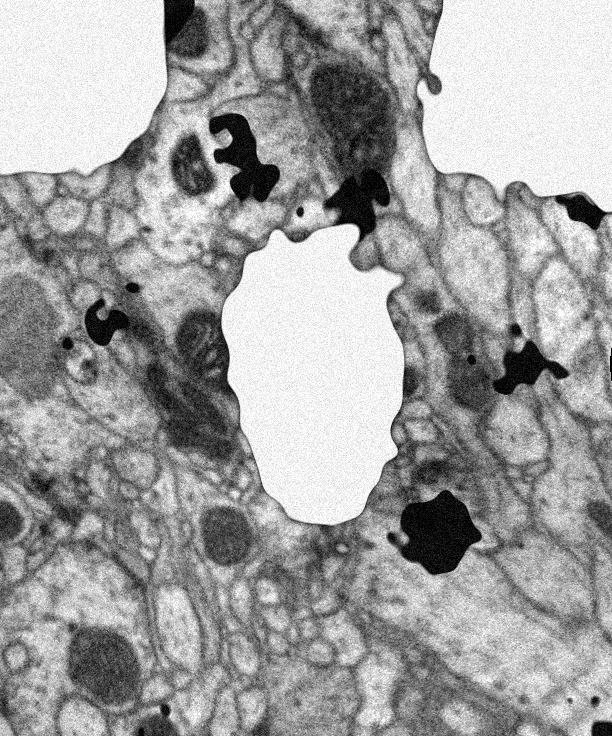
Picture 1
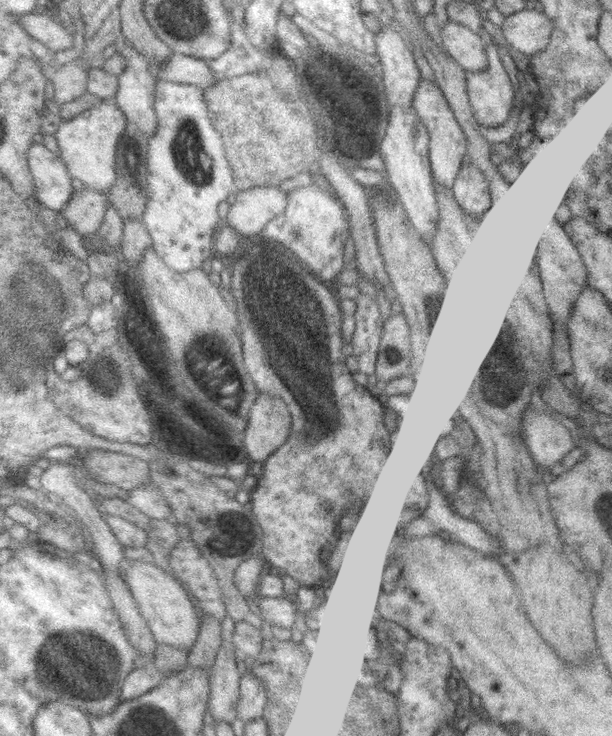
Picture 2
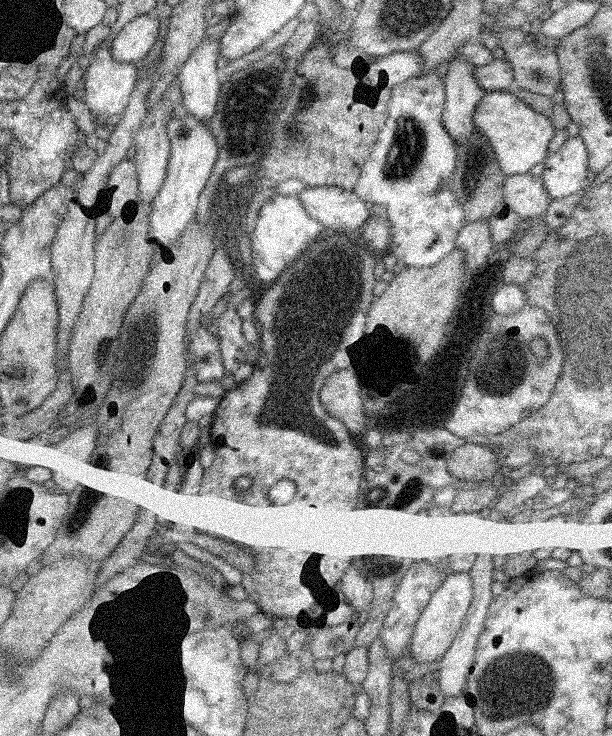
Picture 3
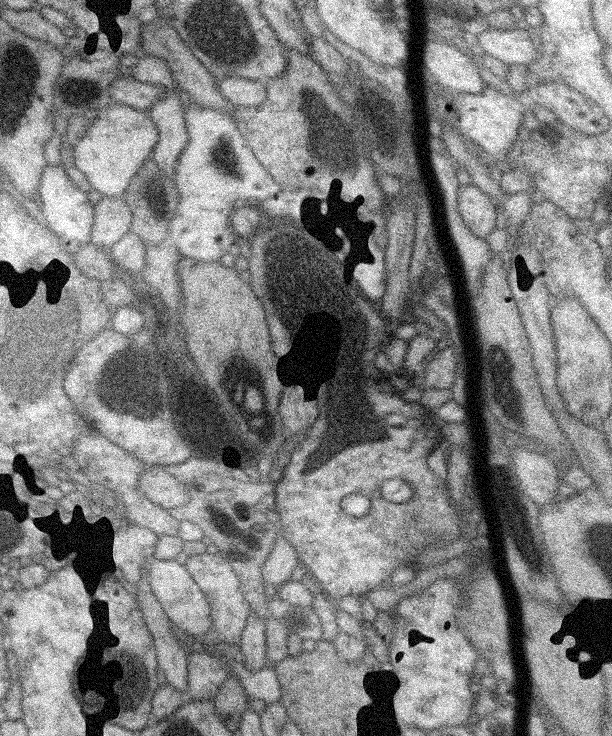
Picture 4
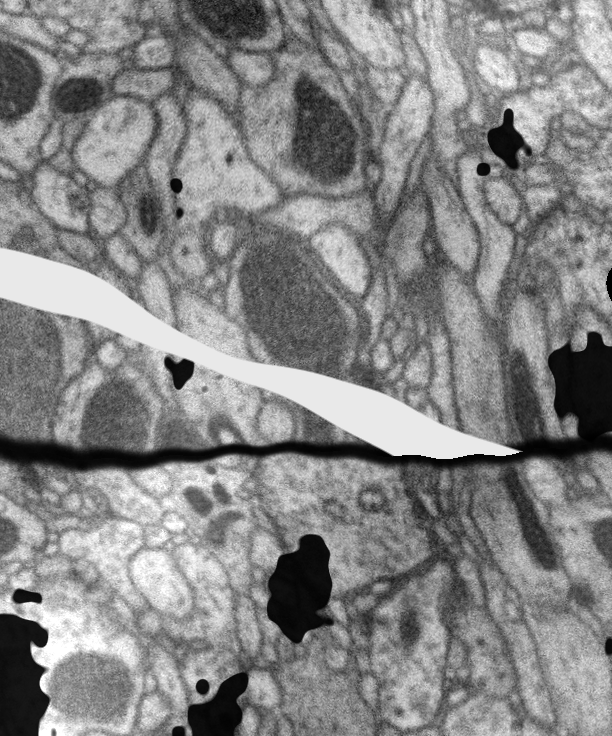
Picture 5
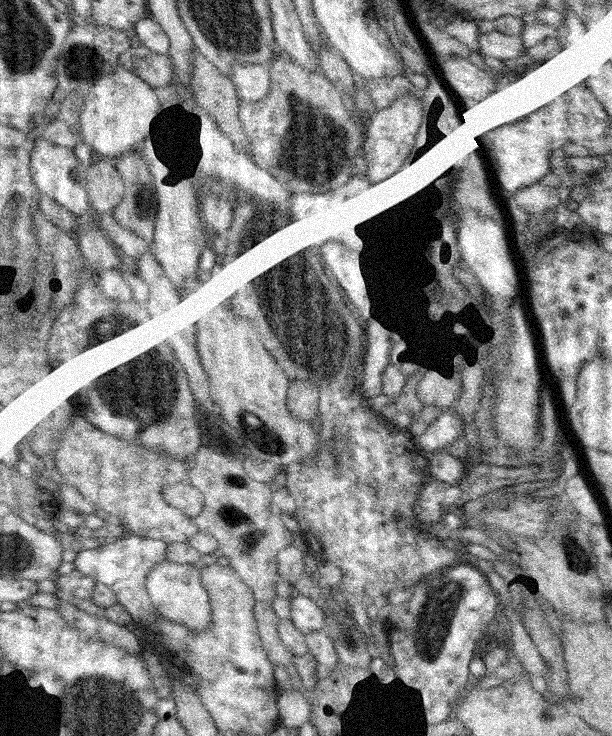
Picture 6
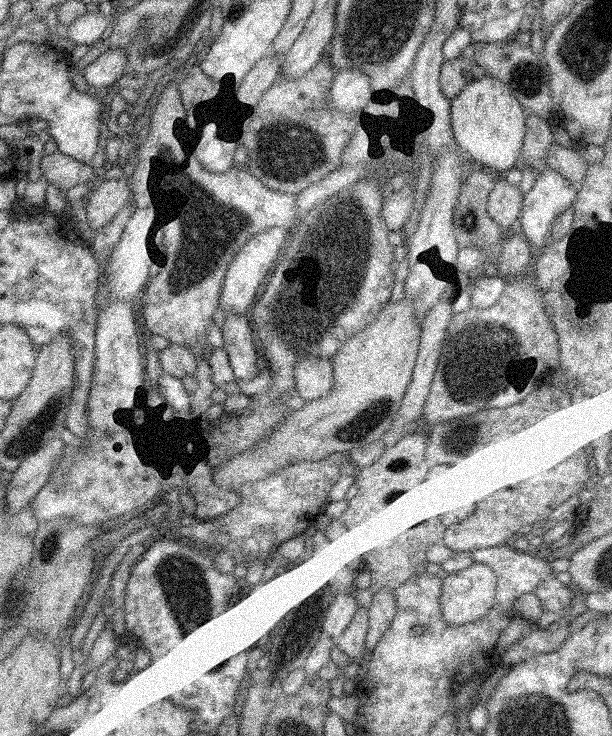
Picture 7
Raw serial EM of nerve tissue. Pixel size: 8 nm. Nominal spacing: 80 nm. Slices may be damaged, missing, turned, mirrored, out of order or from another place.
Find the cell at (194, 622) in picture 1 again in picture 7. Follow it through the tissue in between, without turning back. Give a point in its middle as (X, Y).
(465, 594)

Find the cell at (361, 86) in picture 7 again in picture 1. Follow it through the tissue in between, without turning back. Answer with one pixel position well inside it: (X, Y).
(177, 85)

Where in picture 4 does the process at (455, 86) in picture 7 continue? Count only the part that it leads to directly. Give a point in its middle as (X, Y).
(140, 95)

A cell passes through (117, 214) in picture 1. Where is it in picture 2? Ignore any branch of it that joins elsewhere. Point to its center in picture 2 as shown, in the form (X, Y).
(135, 238)

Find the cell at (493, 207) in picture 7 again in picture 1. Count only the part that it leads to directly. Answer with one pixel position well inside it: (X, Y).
(65, 214)

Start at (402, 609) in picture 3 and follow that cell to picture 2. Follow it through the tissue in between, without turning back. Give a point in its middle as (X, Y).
(191, 567)

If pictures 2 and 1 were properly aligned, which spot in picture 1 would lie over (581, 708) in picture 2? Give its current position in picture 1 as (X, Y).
(595, 689)

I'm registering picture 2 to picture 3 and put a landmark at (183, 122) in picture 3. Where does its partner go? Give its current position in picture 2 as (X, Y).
(417, 126)

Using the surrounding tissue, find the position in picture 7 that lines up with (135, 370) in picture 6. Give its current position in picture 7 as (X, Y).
(487, 357)

